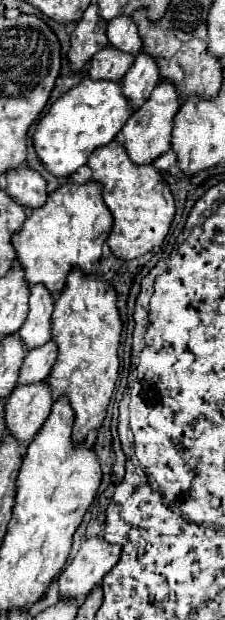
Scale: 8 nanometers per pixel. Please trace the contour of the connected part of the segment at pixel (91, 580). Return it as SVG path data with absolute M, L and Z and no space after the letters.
M91 537L81 543L75 559L59 575L59 597L85 601L85 597L101 585L103 577L117 565L121 547L107 543L103 537Z

